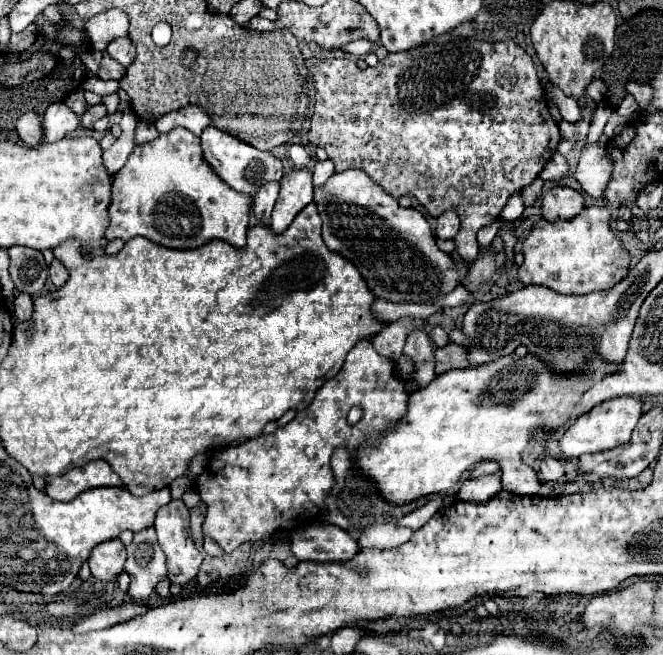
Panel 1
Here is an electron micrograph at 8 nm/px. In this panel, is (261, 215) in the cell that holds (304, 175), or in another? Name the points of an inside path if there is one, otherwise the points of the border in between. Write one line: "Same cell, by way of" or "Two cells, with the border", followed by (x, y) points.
Two cells, with the border (270, 226), (271, 214), (274, 205), (276, 204), (276, 199), (279, 195), (279, 182)

